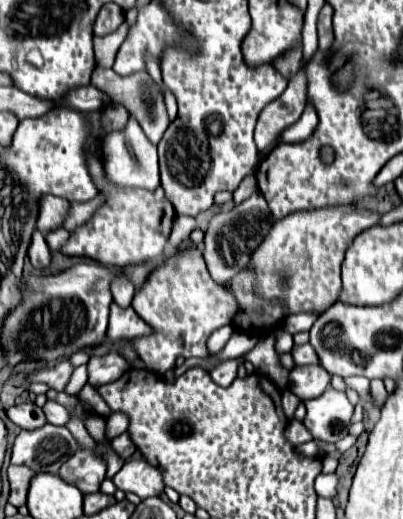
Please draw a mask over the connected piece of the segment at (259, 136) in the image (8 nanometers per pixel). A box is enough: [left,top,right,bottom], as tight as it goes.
[255,68,305,150]

